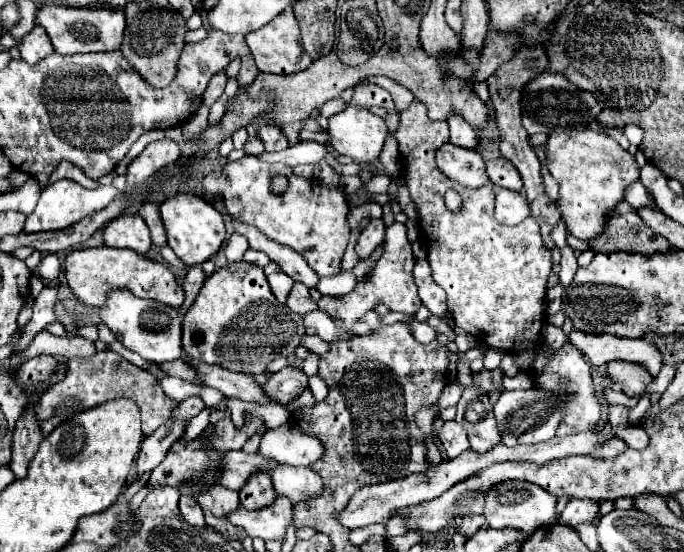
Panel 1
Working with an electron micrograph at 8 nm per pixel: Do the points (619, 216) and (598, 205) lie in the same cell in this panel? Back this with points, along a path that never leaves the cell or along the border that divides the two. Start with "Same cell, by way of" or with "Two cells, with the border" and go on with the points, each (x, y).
Two cells, with the border (588, 241), (602, 233), (605, 227), (605, 214), (609, 210), (612, 210), (618, 203), (620, 203), (620, 201), (624, 200)

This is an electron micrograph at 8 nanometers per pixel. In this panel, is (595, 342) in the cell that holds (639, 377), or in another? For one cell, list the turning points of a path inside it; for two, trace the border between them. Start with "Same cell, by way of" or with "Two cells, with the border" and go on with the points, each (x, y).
Two cells, with the border (603, 368), (608, 363), (611, 363), (615, 360), (631, 361), (642, 364), (654, 377)

